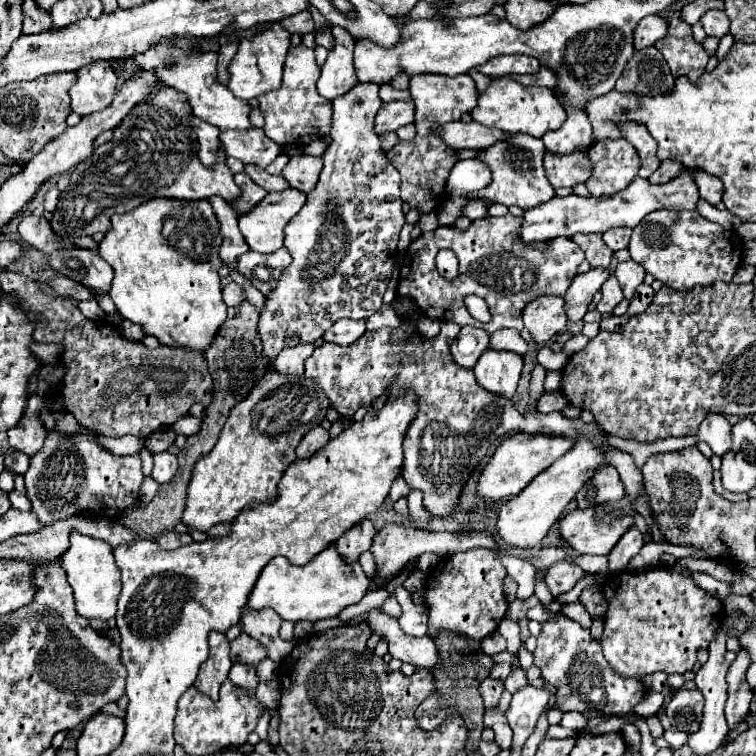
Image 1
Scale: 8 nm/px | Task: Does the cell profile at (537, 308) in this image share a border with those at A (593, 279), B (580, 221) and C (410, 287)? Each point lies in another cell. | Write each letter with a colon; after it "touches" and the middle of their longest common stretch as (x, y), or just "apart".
A: touches (564, 309)
B: apart
C: touches (536, 299)

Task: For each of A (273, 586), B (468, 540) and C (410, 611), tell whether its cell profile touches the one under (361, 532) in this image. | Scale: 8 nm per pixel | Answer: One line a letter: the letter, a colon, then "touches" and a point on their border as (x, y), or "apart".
A: touches (343, 556)
B: touches (372, 539)
C: apart

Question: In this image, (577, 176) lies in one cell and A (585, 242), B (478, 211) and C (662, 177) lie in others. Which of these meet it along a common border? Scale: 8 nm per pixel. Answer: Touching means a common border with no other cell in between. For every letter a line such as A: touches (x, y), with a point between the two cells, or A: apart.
A: apart
B: apart
C: apart

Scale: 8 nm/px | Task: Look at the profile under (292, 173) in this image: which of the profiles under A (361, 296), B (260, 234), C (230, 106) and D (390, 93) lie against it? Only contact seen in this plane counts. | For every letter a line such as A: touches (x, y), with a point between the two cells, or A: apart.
A: touches (319, 175)
B: touches (298, 189)
C: apart
D: apart

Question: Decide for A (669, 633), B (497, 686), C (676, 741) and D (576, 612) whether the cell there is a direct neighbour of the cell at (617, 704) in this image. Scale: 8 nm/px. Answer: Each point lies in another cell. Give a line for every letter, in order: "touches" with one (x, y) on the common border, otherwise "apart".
A: touches (613, 667)
B: apart
C: apart
D: touches (574, 621)

